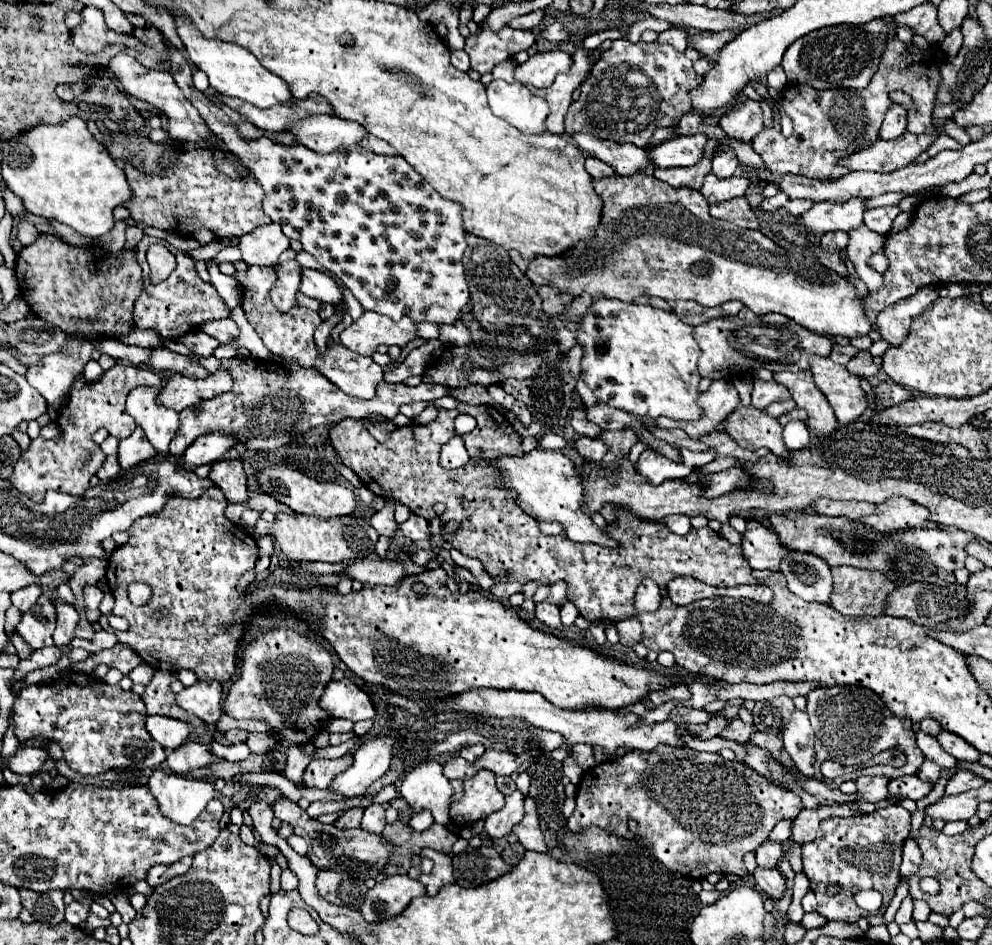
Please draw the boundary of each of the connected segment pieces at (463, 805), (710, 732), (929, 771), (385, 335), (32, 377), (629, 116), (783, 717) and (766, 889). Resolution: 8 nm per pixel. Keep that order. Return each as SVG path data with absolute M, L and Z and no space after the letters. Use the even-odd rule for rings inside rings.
M488 770L464 780L464 796L450 806L450 818L456 826L466 826L488 818L504 806L504 796L496 790L496 776Z
M718 712L718 714L714 714L708 722L700 724L700 726L688 726L688 730L690 730L692 734L700 734L700 740L708 740L708 738L718 736L718 734L728 726L728 722L730 722L730 720Z
M926 760L920 767L918 776L920 776L920 780L928 780L928 782L934 782L936 784L938 778L940 778L940 766L934 764L932 760Z
M364 312L356 322L340 332L340 342L352 352L372 356L380 344L406 346L416 336L416 322L402 318L398 322L376 312Z
M68 336L64 350L44 356L38 364L28 368L28 382L46 398L50 406L60 410L68 401L68 392L76 376L84 372L90 360L92 344L86 338Z
M614 40L582 82L580 100L566 114L566 134L584 130L598 138L646 148L656 128L676 128L680 118L692 110L688 92L700 82L702 76L694 72L692 60L670 44Z
M778 696L770 702L756 702L752 716L754 716L754 726L760 732L768 734L782 734L784 726L788 724L788 718L794 710L794 704L788 696Z
M756 868L752 872L754 882L758 884L758 888L772 900L780 900L784 890L786 890L786 878L780 874L778 868Z

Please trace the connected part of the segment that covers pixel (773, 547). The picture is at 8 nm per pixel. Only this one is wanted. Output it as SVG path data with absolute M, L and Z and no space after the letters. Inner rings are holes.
M756 520L746 522L746 532L742 534L742 556L754 570L772 570L778 572L780 558L788 552L780 546L778 536Z

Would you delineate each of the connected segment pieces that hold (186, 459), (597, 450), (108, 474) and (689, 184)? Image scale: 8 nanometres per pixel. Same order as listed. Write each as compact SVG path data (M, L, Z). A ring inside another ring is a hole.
M202 434L188 450L186 456L182 456L184 468L198 468L202 464L212 464L220 460L228 450L236 446L236 436L234 434Z
M580 438L576 442L576 450L582 454L582 456L590 456L592 460L600 460L606 452L608 452L608 446L600 440L600 438Z
M110 454L110 456L106 456L106 460L104 460L104 464L98 468L98 472L96 472L96 476L102 482L110 482L112 478L116 478L116 474L120 474L121 468L118 462L118 456L116 454Z
M710 138L706 142L706 154L700 158L698 164L688 166L688 168L664 168L664 170L654 170L654 176L674 188L692 188L692 190L700 190L706 174L710 172L710 160L712 160L712 152L716 150L718 140Z

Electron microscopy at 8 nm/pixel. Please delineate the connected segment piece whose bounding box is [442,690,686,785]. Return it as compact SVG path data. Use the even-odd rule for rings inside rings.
M468 690L456 698L442 700L446 710L468 710L468 712L480 712L488 716L500 716L500 718L526 718L532 726L560 732L568 742L568 756L563 761L563 772L570 782L578 785L581 781L581 767L572 757L572 748L578 742L586 742L590 746L600 748L608 758L612 758L618 748L628 748L632 752L652 752L658 744L668 744L674 748L684 748L686 742L678 736L678 724L666 720L656 724L644 724L636 714L620 714L616 710L604 710L604 708L584 708L584 710L566 710L558 708L552 702L548 702L542 694L536 692L518 692L518 690Z

